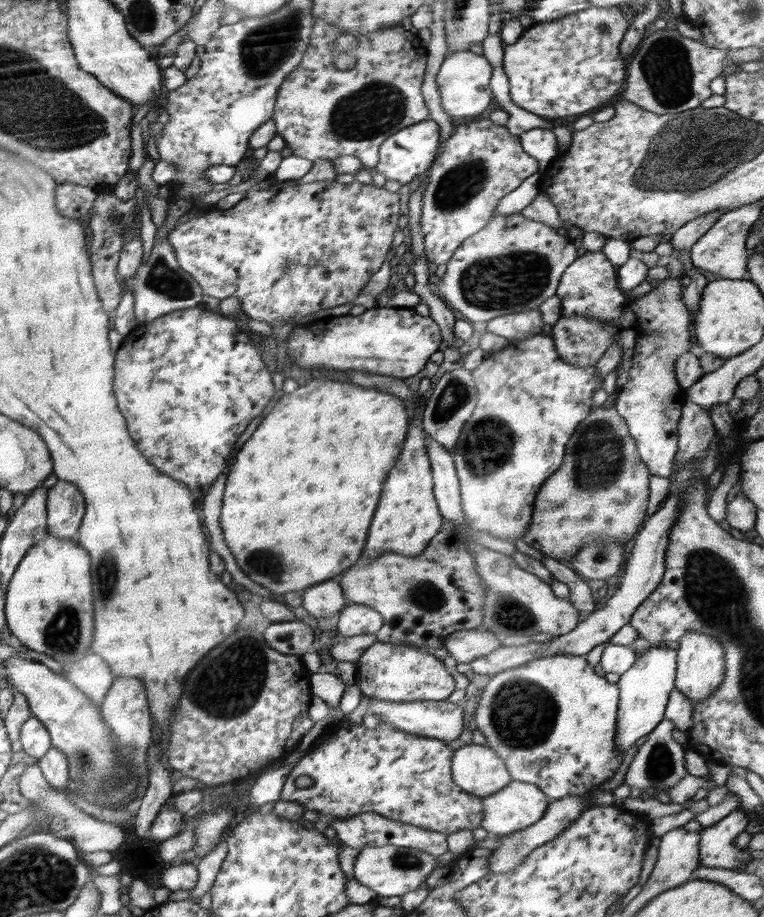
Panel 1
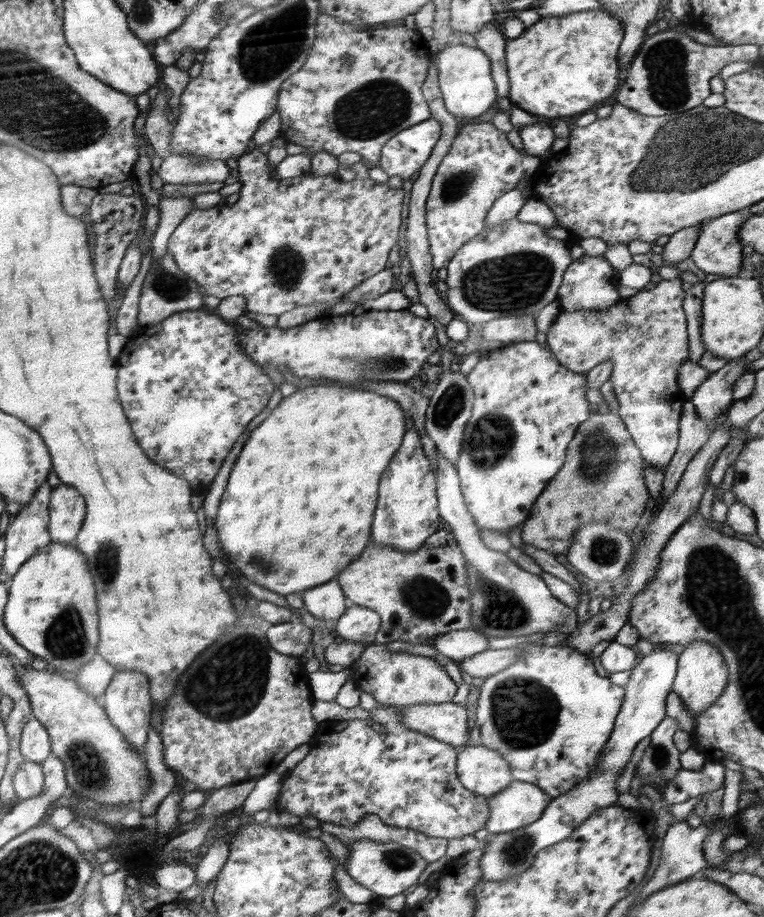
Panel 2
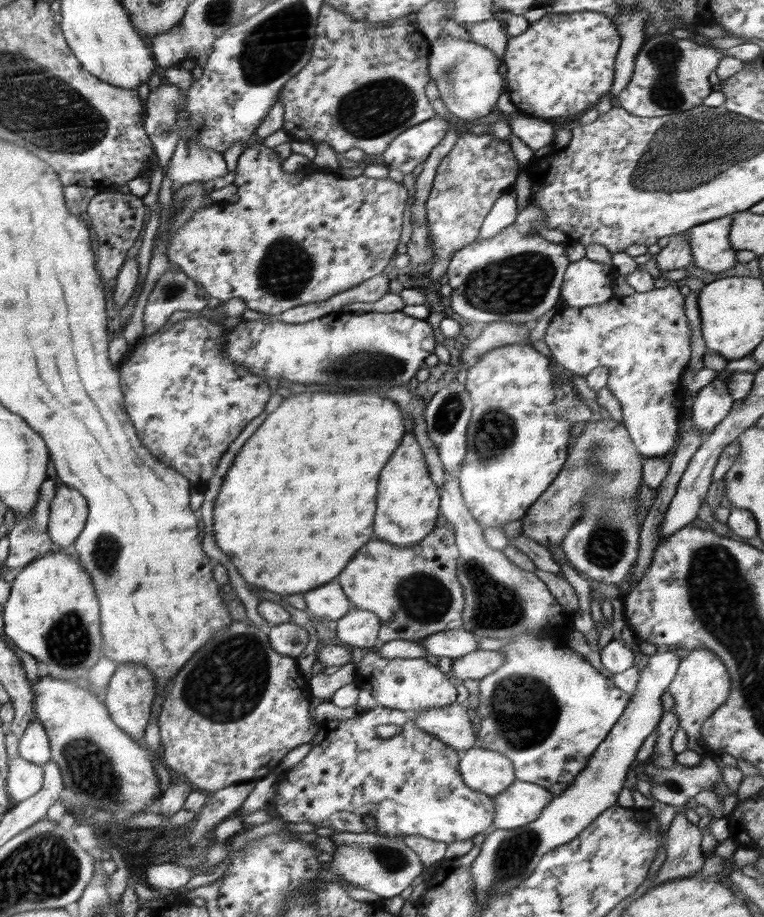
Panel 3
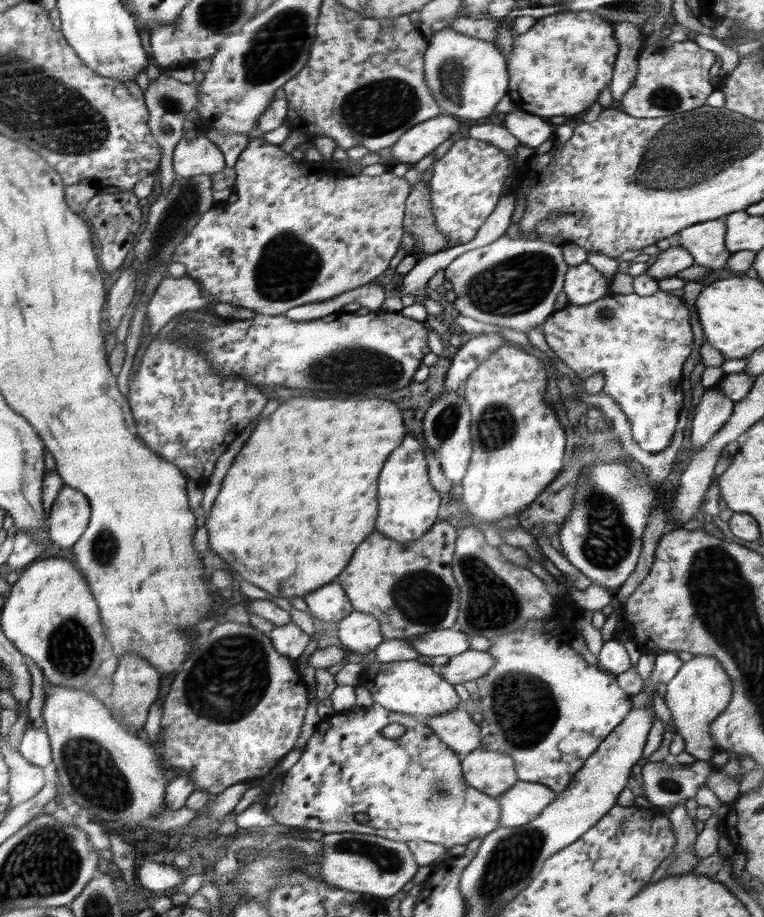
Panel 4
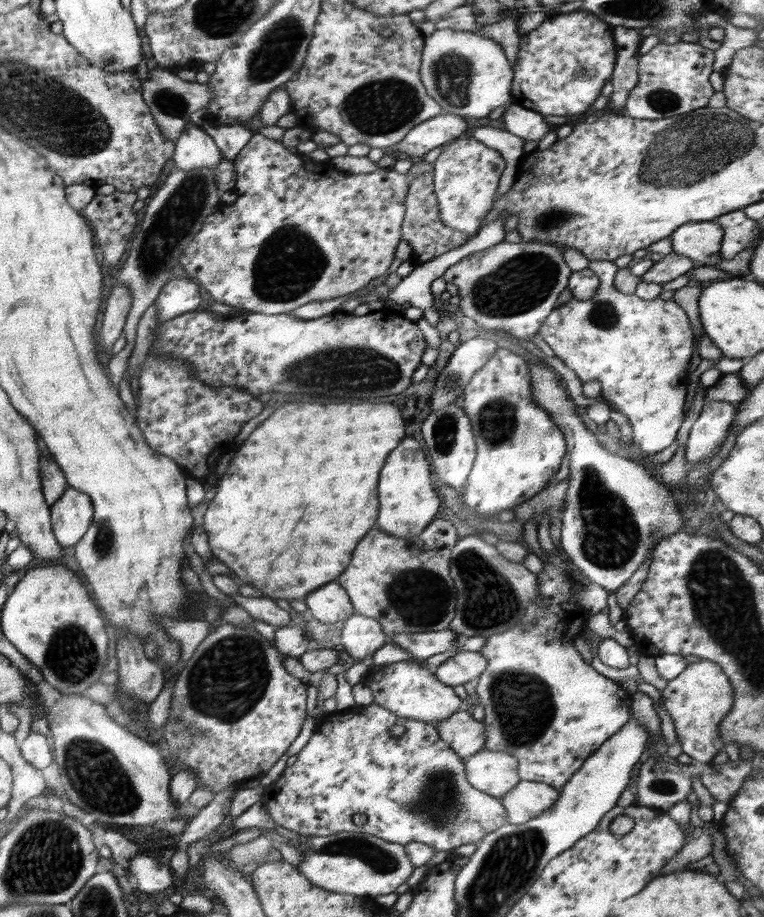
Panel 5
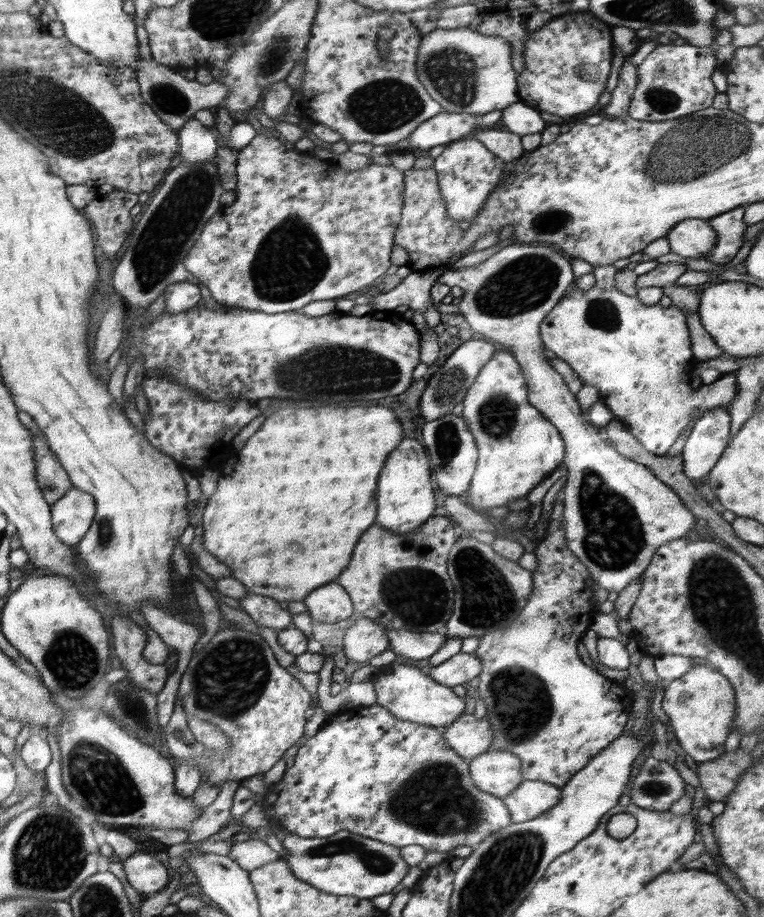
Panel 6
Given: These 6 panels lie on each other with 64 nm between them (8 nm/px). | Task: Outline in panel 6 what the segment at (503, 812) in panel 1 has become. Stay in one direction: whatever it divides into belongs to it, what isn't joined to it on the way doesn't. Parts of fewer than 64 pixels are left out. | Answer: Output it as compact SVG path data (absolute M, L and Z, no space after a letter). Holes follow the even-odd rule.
M522 781L502 800L510 811L512 823L532 820L554 807L562 799L561 787L544 781Z

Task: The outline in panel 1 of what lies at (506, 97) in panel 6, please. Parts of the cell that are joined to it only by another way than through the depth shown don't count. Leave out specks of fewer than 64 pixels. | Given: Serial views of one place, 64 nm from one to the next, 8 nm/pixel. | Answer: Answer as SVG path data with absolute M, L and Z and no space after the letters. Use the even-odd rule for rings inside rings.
M461 51L446 54L442 63L436 76L442 110L454 118L470 118L484 112L493 97L489 87L493 69L488 59L484 55L476 55L471 51Z

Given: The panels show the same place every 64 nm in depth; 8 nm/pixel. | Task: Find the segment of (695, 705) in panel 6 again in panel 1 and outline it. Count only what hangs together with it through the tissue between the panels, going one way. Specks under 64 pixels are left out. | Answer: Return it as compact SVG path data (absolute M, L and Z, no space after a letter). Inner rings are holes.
M688 631L678 639L677 669L674 688L684 693L692 706L698 701L707 700L716 691L724 679L726 672L725 650L722 643L708 633L702 631Z

